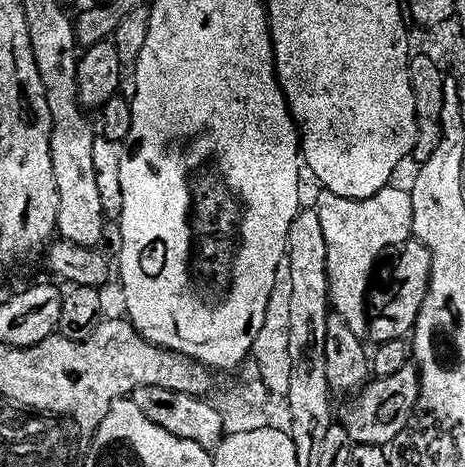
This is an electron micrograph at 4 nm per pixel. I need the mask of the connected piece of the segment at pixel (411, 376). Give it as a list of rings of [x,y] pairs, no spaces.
[[[417,365],[400,368],[400,372],[387,378],[374,378],[357,391],[358,394],[342,410],[341,426],[346,429],[351,443],[359,446],[389,447],[404,432],[408,420],[414,415],[418,403],[420,380]]]

